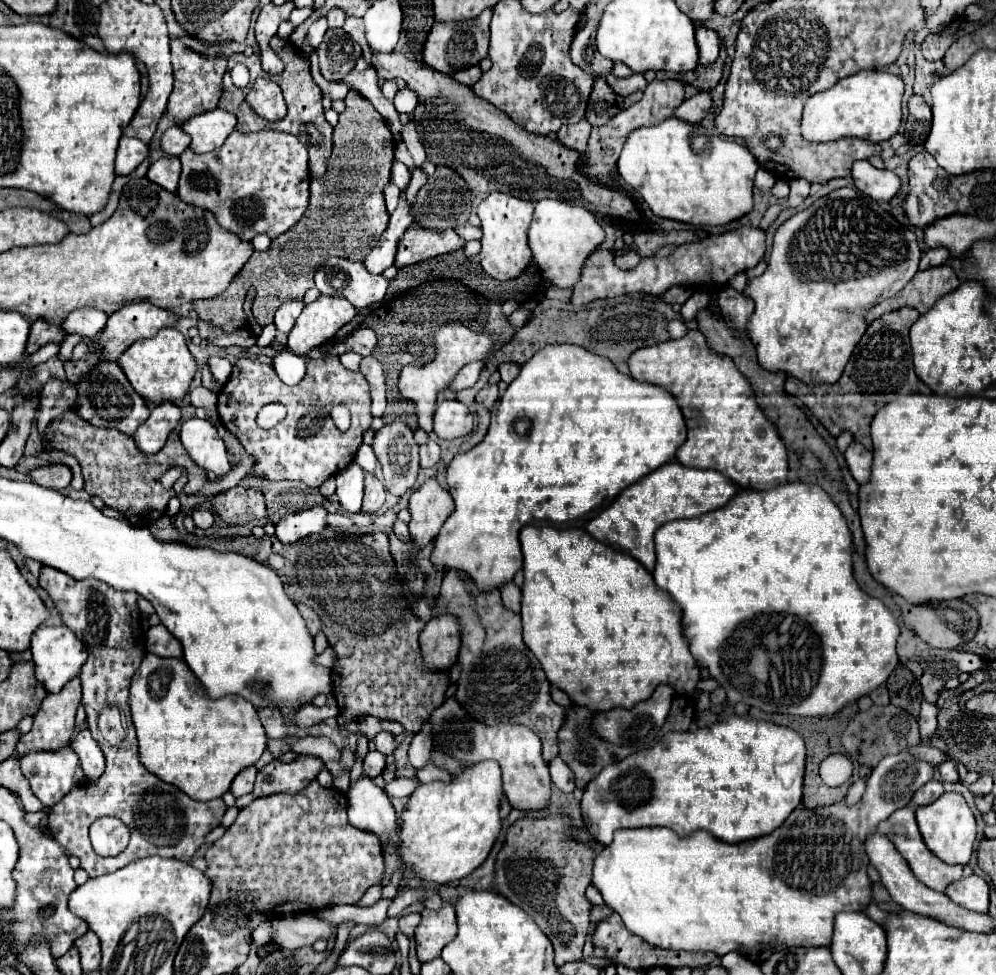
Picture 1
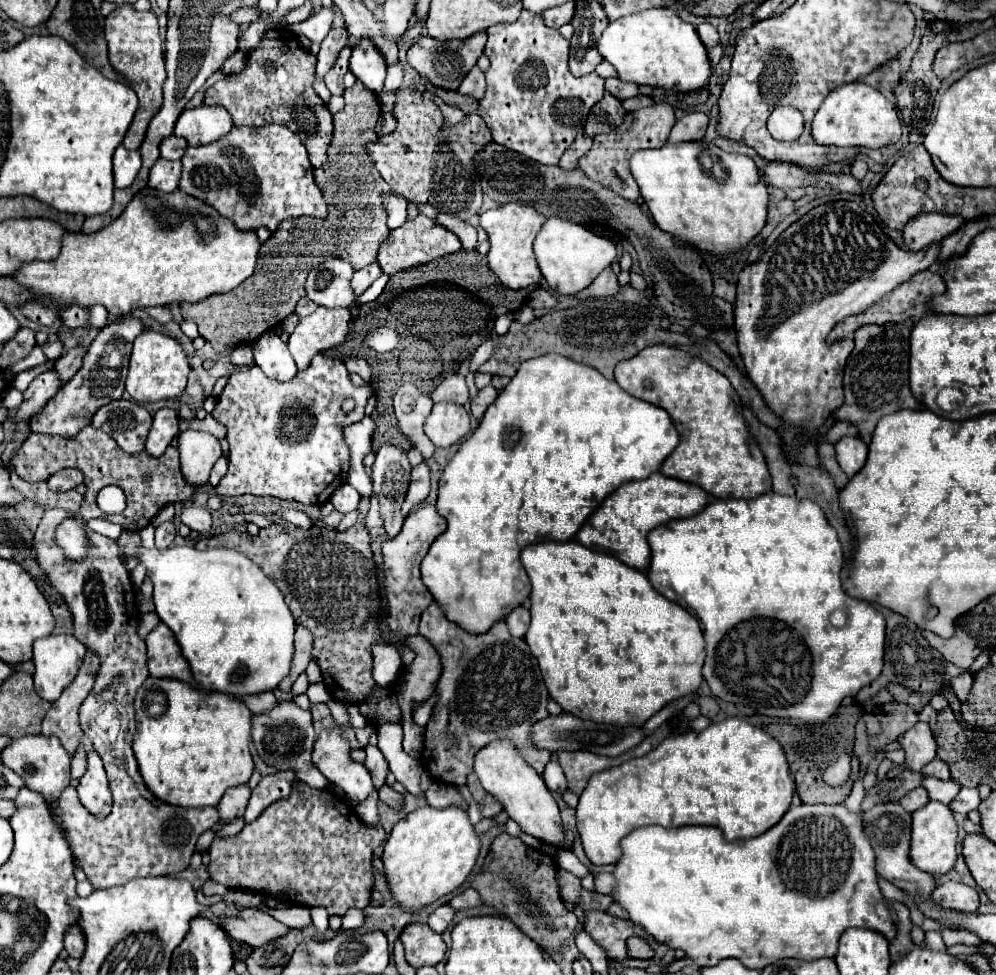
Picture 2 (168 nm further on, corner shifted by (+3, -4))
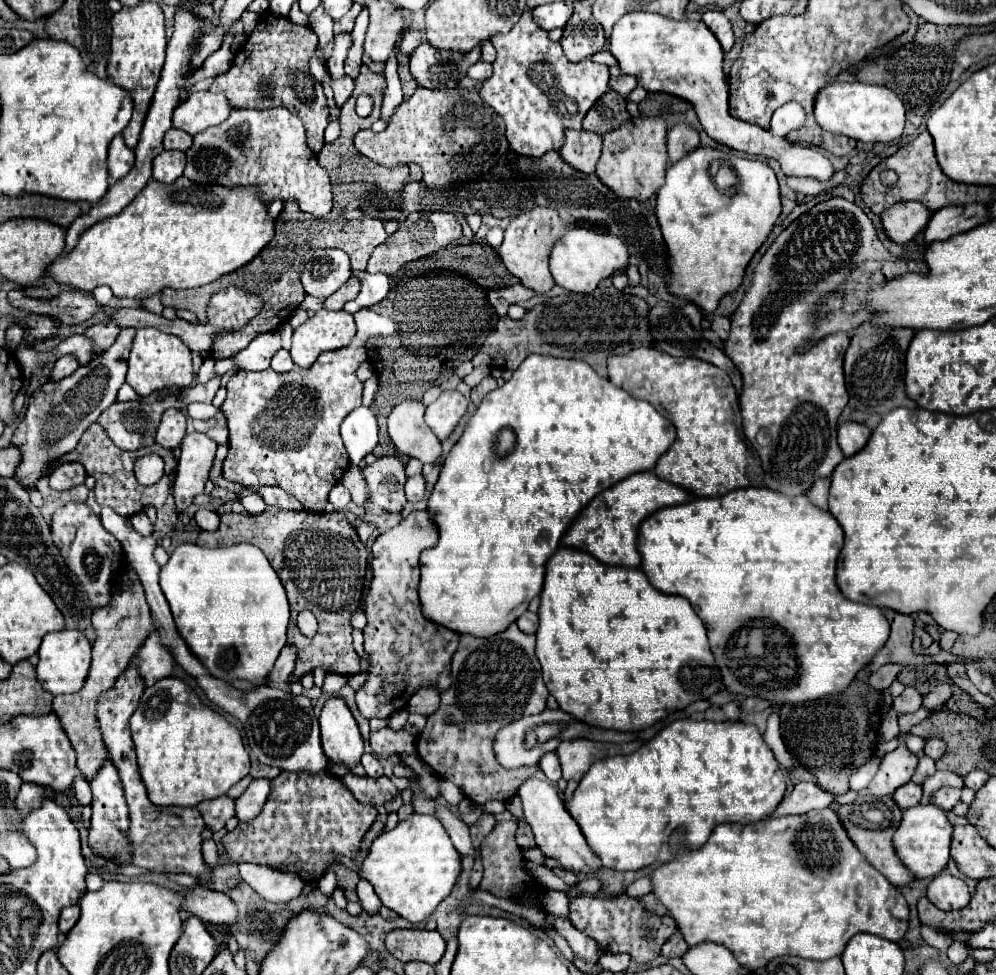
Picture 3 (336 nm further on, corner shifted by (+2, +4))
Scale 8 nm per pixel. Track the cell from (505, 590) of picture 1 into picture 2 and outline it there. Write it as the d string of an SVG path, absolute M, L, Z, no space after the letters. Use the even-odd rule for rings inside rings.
M519 606L519 608L515 608L509 616L507 616L507 626L509 626L509 632L513 634L513 636L517 636L517 638L523 638L525 636L525 632L527 632L527 628L529 628L529 620L531 620L531 616L529 616L529 610L527 608L523 608L523 606Z

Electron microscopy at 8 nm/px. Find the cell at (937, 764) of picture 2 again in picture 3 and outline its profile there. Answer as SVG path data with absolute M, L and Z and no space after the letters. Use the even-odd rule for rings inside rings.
M932 738L932 740L926 740L926 746L924 746L924 754L930 756L932 760L938 760L946 750L946 744L938 738Z

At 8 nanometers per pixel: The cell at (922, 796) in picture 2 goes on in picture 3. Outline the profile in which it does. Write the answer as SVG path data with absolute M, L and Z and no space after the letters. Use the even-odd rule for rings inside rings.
M908 782L908 784L900 786L892 798L896 800L896 804L898 804L902 810L908 810L908 808L920 804L922 786L920 786L920 784L914 784L914 782Z

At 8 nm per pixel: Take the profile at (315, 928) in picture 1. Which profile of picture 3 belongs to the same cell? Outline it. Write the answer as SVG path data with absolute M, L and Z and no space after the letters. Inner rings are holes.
M192 886L184 892L184 910L202 918L210 924L232 926L238 922L238 908L234 900L218 890L210 890L204 886Z

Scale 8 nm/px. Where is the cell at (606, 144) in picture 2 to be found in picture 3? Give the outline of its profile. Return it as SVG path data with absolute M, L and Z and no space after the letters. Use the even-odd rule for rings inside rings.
M638 116L626 120L620 128L602 136L602 156L596 164L596 176L610 186L620 198L648 200L662 184L668 166L666 120L656 116Z

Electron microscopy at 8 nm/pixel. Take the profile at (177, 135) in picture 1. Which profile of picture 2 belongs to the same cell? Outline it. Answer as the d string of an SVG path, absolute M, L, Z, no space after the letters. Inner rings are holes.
M169 136L167 140L163 140L159 150L161 150L161 158L165 160L181 160L185 154L185 148L187 148L187 142L183 138Z

